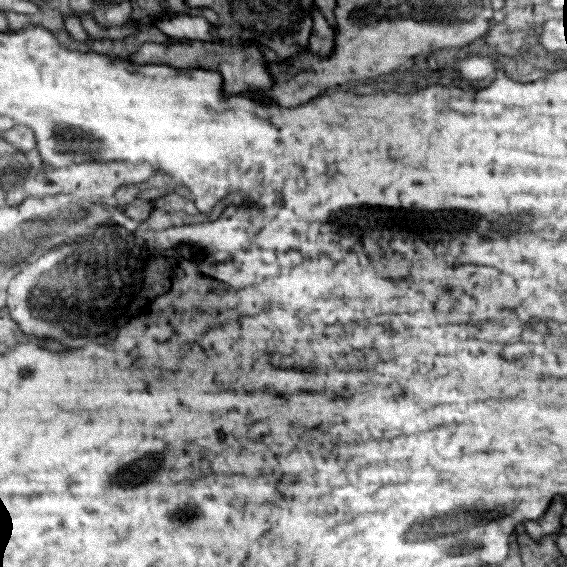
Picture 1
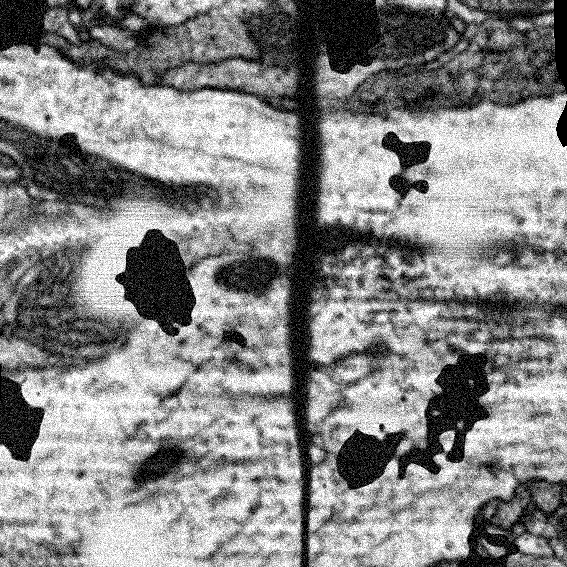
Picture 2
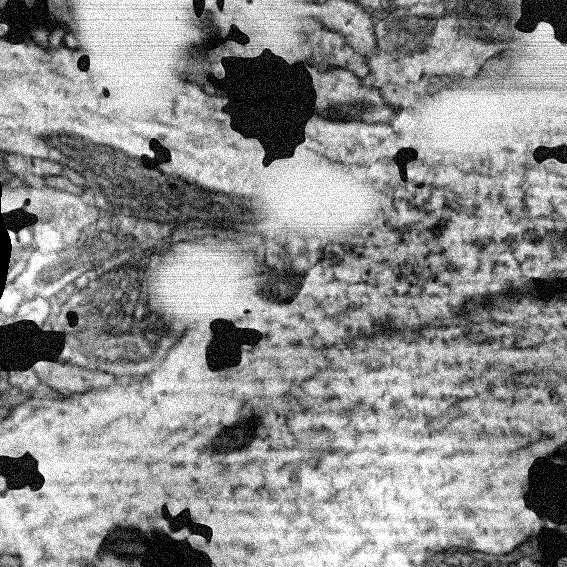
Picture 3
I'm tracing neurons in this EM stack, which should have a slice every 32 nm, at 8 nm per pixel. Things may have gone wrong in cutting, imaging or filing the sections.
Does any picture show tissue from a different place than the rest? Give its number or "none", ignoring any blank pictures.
none

